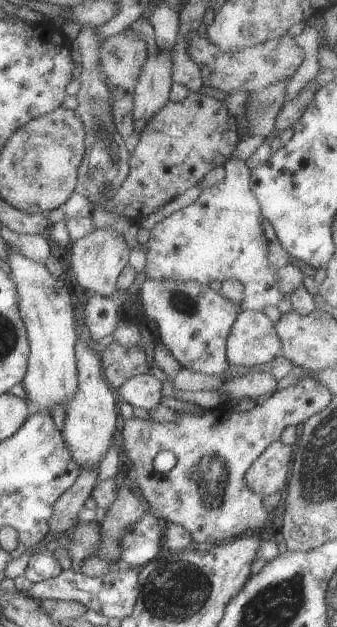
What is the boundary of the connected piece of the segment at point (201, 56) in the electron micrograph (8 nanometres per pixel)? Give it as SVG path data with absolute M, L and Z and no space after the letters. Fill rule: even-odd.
M199 33L192 36L187 51L190 58L200 67L203 84L225 94L236 92L236 90L258 92L274 82L288 80L292 78L305 59L305 52L289 34L263 42L262 45L230 53L222 52L216 44L212 44L205 35Z

